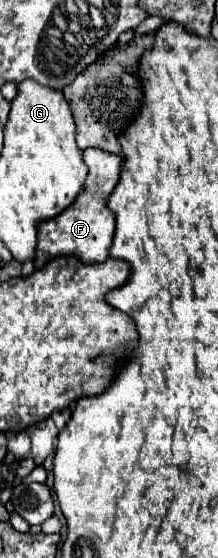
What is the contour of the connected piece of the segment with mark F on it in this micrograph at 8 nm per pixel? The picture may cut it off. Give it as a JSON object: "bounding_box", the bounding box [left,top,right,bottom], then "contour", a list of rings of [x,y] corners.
{"bounding_box":[33,148,125,268],"contour":[[[97,148],[85,150],[83,160],[89,166],[85,190],[65,212],[61,212],[61,216],[55,216],[53,220],[45,220],[45,224],[41,224],[37,232],[37,256],[33,262],[35,268],[43,268],[43,264],[59,256],[75,256],[83,264],[103,262],[105,258],[109,258],[109,248],[115,232],[115,214],[107,208],[107,198],[119,182],[125,160],[123,156],[107,154],[105,150]]]}

